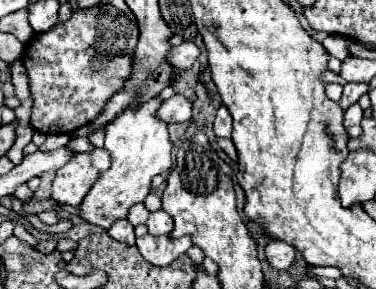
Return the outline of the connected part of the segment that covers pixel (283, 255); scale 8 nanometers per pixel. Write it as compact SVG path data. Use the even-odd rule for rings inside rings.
M269 241L265 247L265 257L275 269L287 269L295 261L295 249L283 241Z

